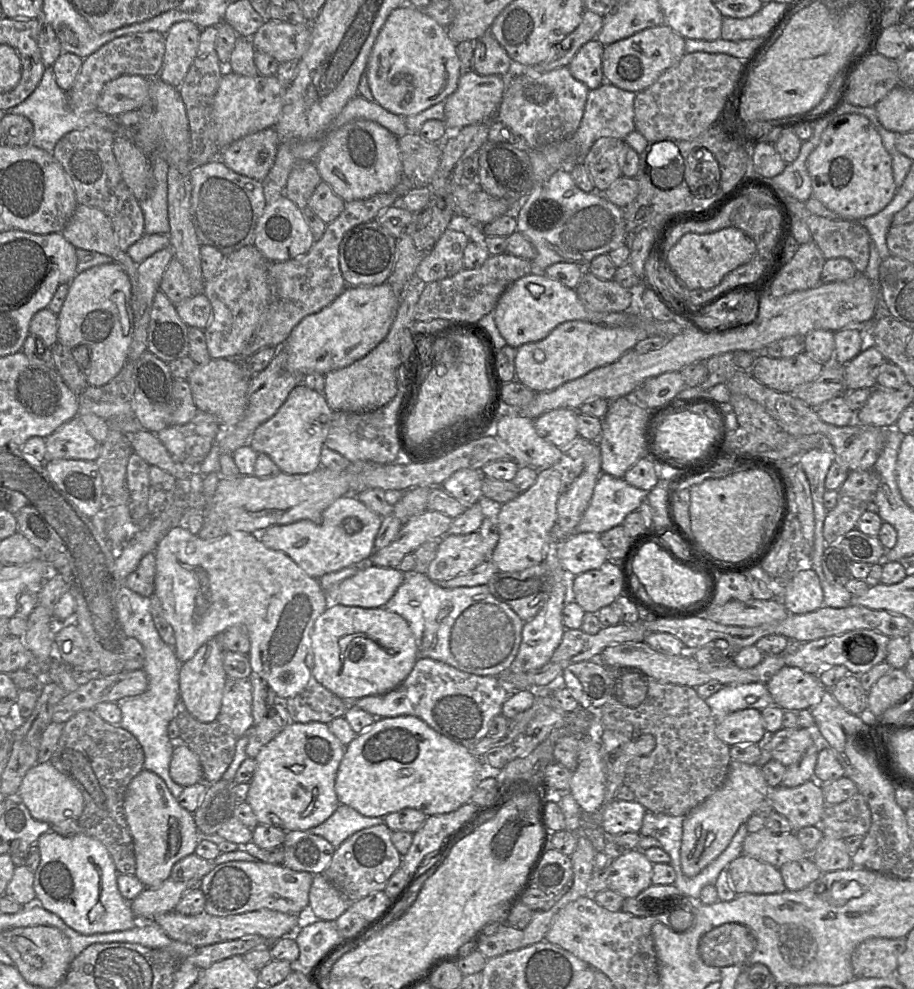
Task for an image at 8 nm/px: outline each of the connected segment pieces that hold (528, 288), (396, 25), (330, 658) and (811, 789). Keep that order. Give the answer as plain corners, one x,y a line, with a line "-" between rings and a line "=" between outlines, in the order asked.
532,272
513,282
494,308
495,323
507,345
520,346
545,339
558,325
581,320
606,327
640,327
643,319
631,311
594,312
585,308
575,289
552,279
544,272
=
405,4
393,10
381,28
370,53
366,73
375,102
387,111
406,118
445,101
456,91
463,69
457,55
457,44
450,39
447,29
422,9
=
330,603
314,623
311,645
314,654
312,681
351,702
365,696
383,695
397,688
410,674
420,657
408,622
385,607
363,608
=
817,780
791,788
780,785
771,789
768,800
775,812
788,819
793,832
808,826
820,826
826,806
822,785

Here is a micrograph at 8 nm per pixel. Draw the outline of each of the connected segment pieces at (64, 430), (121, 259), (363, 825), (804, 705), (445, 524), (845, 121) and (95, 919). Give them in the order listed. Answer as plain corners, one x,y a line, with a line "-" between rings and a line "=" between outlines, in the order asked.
72,418
45,437
45,461
74,459
95,461
101,452
101,444
87,431
84,424
=
78,204
61,233
76,249
104,254
120,264
130,279
132,296
137,296
138,266
119,248
112,223
103,211
=
340,804
326,821
307,831
323,837
337,849
354,833
382,823
383,817
366,817
354,808
=
791,666
781,668
766,686
775,704
784,711
809,709
819,701
825,690
818,675
=
436,510
421,512
403,523
389,545
374,550
368,564
397,568
405,555
429,540
439,540
446,535
452,521
453,518
=
857,113
837,115
830,121
819,145
808,156
807,170
812,182
812,196
845,220
858,221
879,213
898,190
893,177
892,158
880,134
867,117
=
50,830
38,838
36,845
40,851
40,864
34,873
36,903
58,915
83,935
124,931
138,925
140,920
135,917
130,902
123,898
118,889
118,872
114,861
99,840
83,834
65,837

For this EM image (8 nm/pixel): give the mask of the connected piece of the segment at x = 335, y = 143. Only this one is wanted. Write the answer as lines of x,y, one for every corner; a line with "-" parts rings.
362,119
328,131
315,165
322,181
330,185
346,203
389,192
403,177
398,137
376,122

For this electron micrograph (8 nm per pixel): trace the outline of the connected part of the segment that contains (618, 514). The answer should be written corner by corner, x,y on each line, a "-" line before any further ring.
602,473
576,532
601,534
621,525
627,514
637,511
648,492
628,484
623,478

